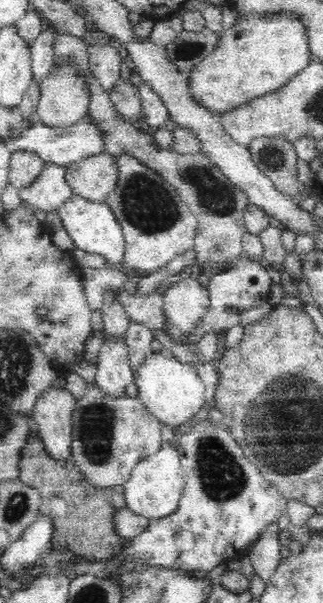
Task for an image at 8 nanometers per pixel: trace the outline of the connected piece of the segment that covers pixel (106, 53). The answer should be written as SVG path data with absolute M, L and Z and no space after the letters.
M90 44L87 45L87 52L91 74L109 93L114 83L120 79L120 65L124 51L117 45Z

